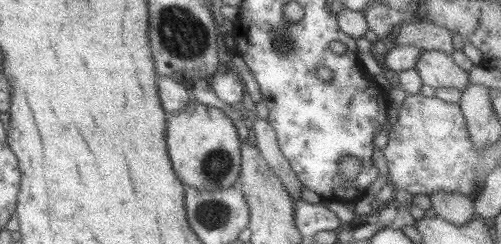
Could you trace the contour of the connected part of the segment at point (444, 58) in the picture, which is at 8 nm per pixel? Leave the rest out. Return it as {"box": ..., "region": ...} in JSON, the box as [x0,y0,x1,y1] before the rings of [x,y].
{"box":[413,50,469,91],"region":[[[422,50],[413,65],[413,70],[418,73],[423,85],[433,89],[454,87],[462,91],[469,84],[467,71],[460,69],[443,51]]]}

